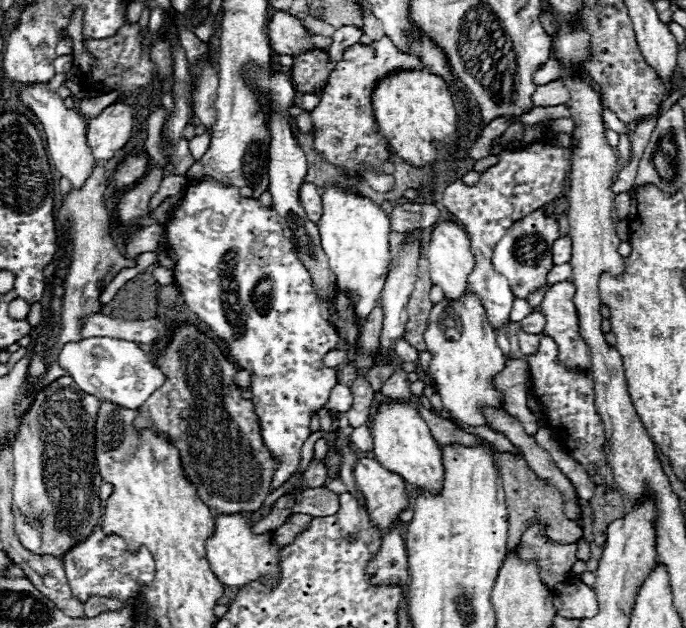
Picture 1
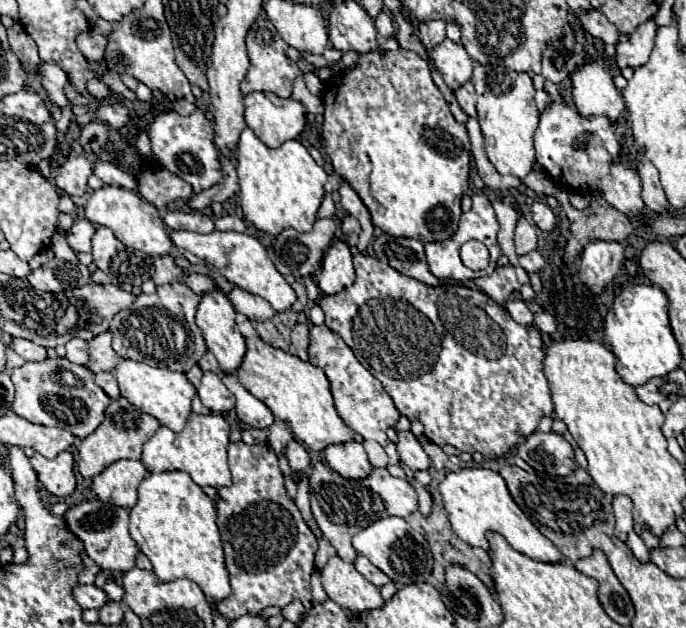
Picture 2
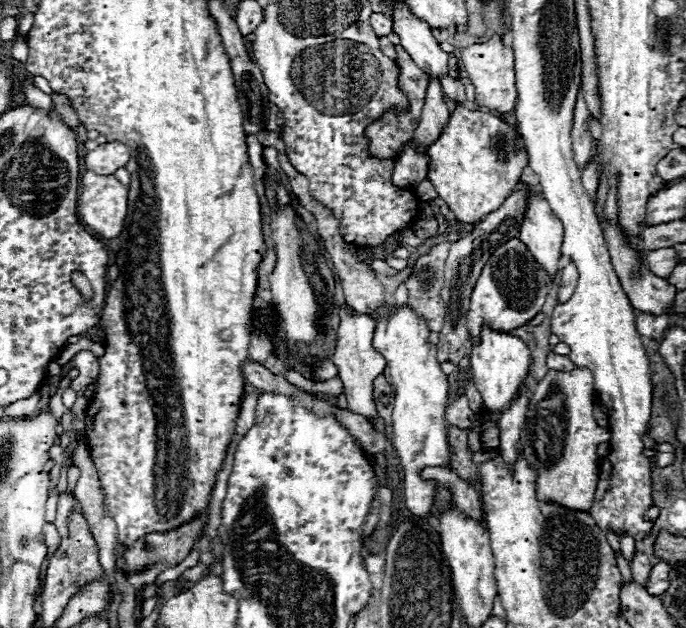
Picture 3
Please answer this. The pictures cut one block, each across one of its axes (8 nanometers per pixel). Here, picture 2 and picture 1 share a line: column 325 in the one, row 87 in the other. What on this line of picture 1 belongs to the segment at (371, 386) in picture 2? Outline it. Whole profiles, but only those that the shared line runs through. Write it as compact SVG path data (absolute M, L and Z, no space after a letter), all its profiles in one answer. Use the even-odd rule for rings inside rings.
M382 36L380 40L368 46L362 46L362 44L350 46L344 52L344 58L330 72L326 88L322 92L322 100L310 112L314 122L314 148L330 164L342 166L346 172L356 174L356 166L360 162L368 162L380 170L380 164L388 160L386 140L376 126L370 96L372 96L374 82L396 68L406 68L406 70L422 68L422 62L418 56L396 48L388 36ZM330 138L338 138L340 144L328 144Z

